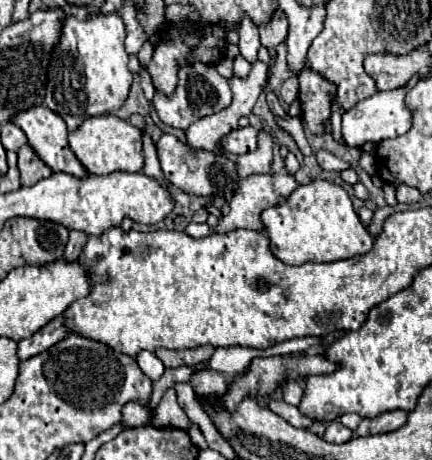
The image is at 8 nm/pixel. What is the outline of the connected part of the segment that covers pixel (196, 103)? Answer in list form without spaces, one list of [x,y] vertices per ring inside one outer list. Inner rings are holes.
[[[187,63],[187,65],[179,67],[177,75],[179,75],[179,81],[177,81],[177,87],[171,95],[167,95],[163,91],[155,91],[155,95],[153,95],[153,109],[157,111],[159,119],[165,125],[171,125],[171,127],[177,127],[177,129],[187,129],[199,117],[217,113],[217,111],[225,109],[227,105],[231,105],[229,83],[227,83],[227,79],[223,79],[217,73],[215,65]]]

